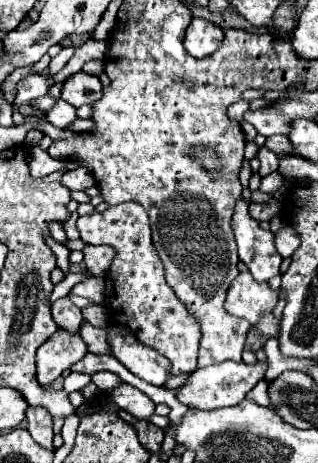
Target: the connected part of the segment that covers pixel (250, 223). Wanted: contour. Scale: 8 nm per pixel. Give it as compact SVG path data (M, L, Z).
M242 197L236 204L236 217L232 219L238 255L256 281L268 281L280 273L282 257L274 247L274 233L262 231L248 210L249 205Z

